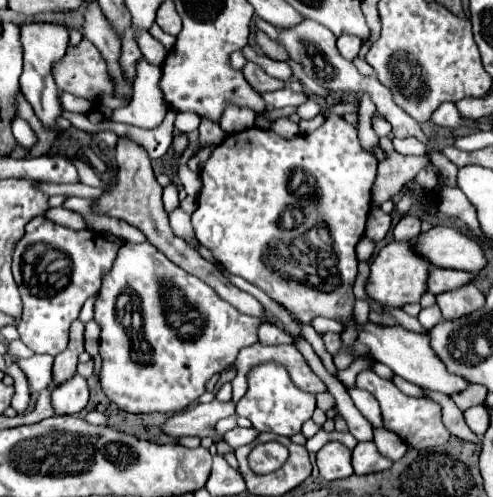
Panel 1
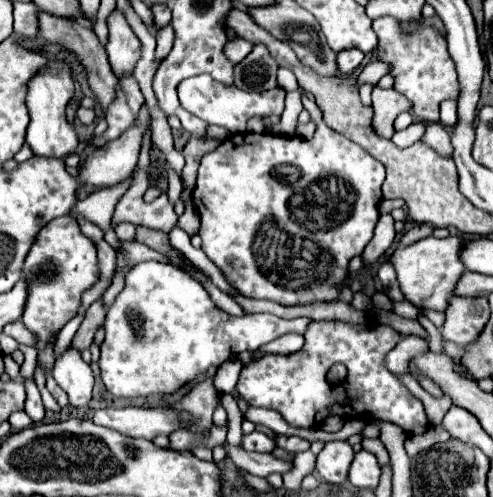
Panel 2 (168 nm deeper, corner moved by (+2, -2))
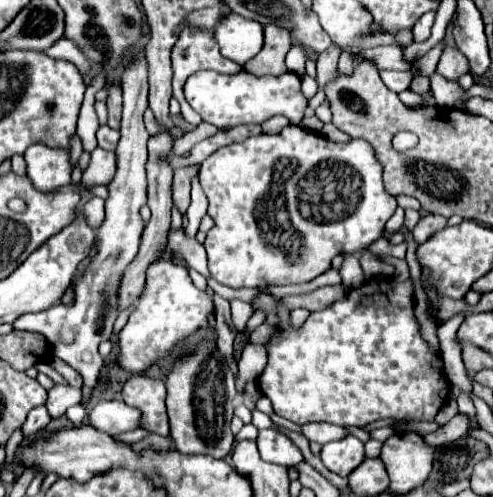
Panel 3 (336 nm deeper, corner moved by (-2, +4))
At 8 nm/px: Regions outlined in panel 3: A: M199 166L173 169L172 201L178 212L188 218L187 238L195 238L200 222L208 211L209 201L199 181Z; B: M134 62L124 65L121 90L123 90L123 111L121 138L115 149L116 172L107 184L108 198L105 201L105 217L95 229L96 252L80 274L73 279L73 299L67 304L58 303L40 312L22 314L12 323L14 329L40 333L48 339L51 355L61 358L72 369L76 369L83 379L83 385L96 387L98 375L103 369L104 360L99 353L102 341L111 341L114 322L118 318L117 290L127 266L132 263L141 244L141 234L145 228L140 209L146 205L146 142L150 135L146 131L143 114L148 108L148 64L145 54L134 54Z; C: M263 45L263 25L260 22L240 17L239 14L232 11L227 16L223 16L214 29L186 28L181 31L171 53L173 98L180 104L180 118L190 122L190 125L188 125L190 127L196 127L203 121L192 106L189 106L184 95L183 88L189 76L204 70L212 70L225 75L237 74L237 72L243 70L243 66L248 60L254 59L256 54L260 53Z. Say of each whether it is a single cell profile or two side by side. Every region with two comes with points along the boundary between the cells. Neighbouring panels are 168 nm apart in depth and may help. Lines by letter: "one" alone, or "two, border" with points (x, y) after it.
A: two, border (197, 172), (190, 178), (190, 203), (186, 208), (186, 213)
B: one
C: two, border (213, 29), (212, 38), (219, 51), (242, 66)

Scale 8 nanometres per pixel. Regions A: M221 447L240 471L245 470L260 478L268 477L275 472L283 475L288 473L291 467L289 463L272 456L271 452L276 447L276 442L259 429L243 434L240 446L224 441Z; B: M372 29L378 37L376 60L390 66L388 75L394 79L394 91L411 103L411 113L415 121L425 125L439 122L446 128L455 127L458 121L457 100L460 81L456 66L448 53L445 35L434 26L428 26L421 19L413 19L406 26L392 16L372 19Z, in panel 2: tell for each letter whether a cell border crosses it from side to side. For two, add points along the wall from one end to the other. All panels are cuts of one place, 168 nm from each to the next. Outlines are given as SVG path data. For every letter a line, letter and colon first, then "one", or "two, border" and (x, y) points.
A: two, border (239, 446), (245, 450), (270, 453)
B: two, border (456, 101), (446, 99), (438, 106), (439, 120)

